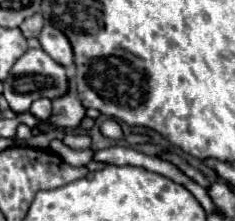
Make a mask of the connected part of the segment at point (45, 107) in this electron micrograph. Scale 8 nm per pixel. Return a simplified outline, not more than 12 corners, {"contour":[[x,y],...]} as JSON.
{"contour":[[39,98],[29,112],[39,120],[51,114],[51,100]]}

